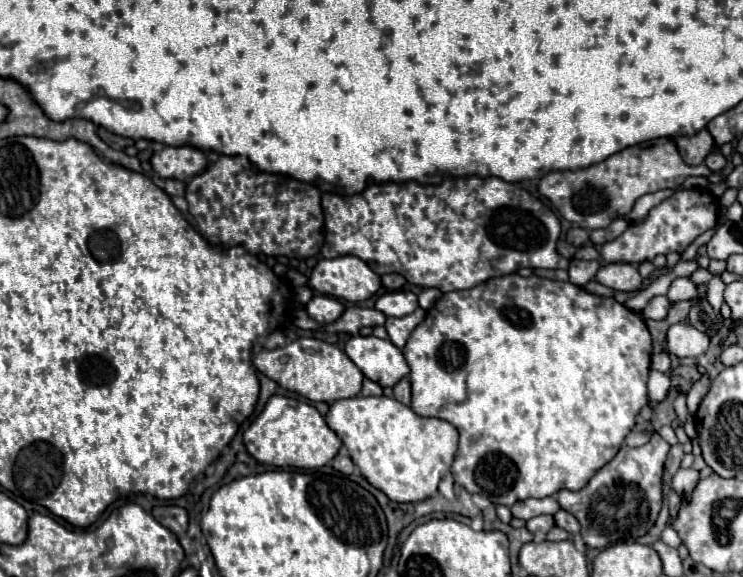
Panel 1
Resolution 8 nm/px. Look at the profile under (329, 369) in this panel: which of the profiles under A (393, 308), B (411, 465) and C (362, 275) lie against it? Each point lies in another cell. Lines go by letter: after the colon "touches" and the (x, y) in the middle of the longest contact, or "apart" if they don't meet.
A: apart
B: touches (344, 398)
C: apart

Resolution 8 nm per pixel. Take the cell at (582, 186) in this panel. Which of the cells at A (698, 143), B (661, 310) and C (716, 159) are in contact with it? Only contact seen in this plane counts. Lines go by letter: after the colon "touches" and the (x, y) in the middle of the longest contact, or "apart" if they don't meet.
A: touches (682, 156)
B: apart
C: touches (707, 167)

